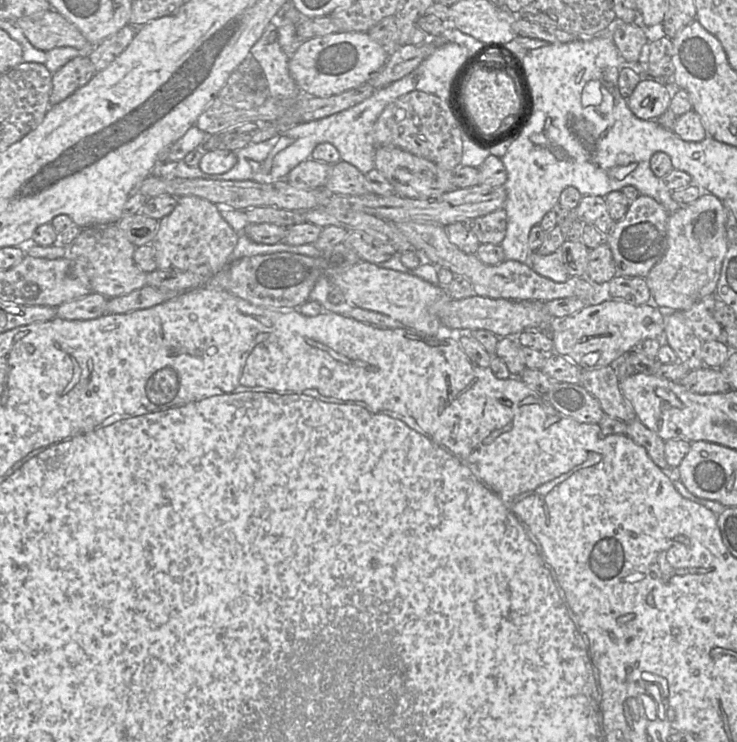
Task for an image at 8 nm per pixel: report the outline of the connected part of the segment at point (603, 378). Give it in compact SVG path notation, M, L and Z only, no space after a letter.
M615 366L582 371L580 384L597 399L606 416L623 422L635 419L632 405L621 392L620 380L616 374Z

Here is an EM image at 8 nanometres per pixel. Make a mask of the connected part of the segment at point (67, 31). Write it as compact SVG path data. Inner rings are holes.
M52 8L21 17L13 23L22 30L32 46L41 51L49 51L57 47L72 47L81 53L86 53L94 47L73 24Z

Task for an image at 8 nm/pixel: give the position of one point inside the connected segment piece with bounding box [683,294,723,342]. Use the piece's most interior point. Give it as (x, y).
(701, 318)

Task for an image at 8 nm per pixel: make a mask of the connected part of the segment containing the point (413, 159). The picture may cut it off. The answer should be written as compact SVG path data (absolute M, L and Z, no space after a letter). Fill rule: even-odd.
M380 146L375 149L374 165L394 187L396 194L409 199L436 199L453 189L453 171L444 169L424 158L396 147Z

